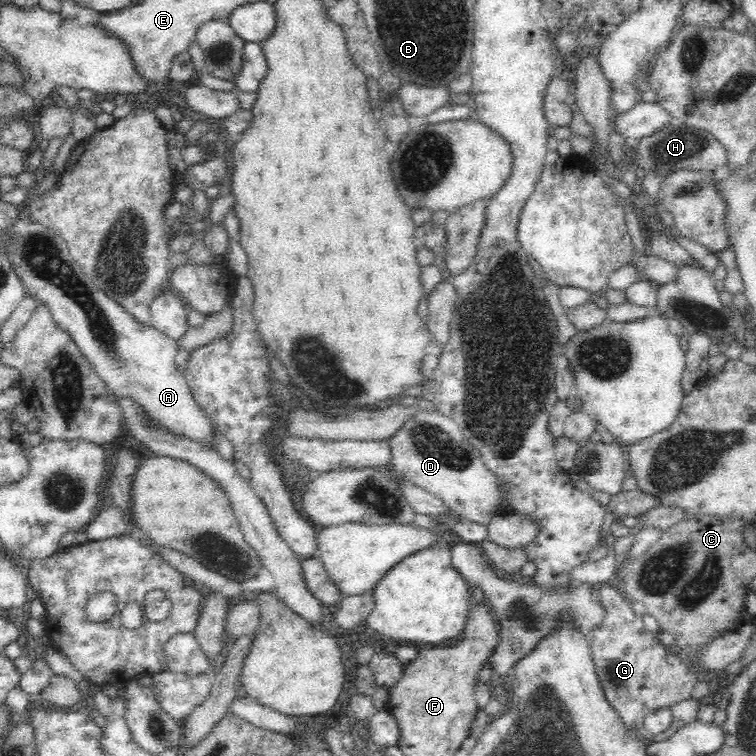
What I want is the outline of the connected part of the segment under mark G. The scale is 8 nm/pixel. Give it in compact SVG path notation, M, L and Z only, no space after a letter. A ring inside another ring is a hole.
M614 582L600 585L596 596L607 611L604 621L585 637L596 674L604 689L603 694L628 729L642 730L644 720L653 710L690 697L698 682L698 672L690 660L672 654L657 640L655 633L645 629L643 618L636 616L632 602L622 596Z

